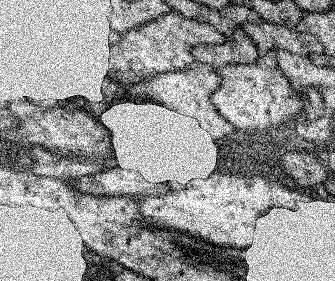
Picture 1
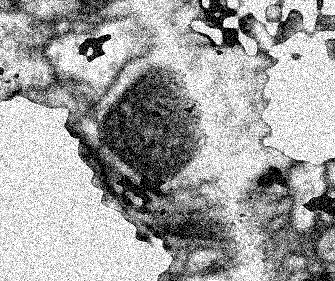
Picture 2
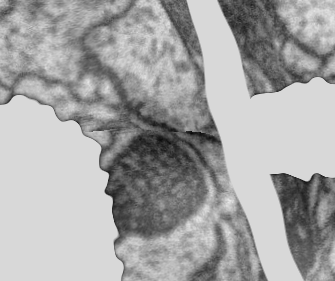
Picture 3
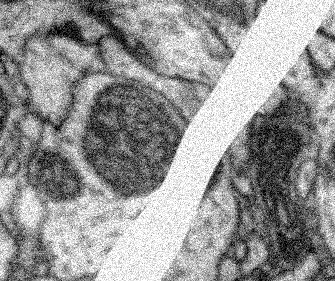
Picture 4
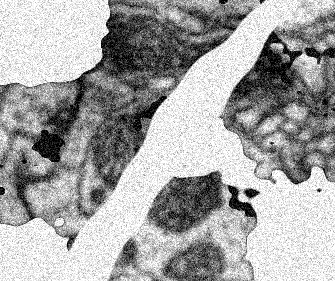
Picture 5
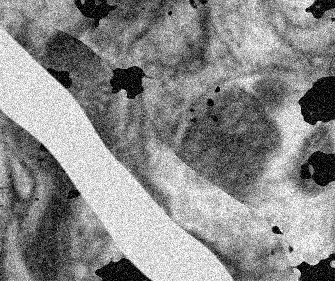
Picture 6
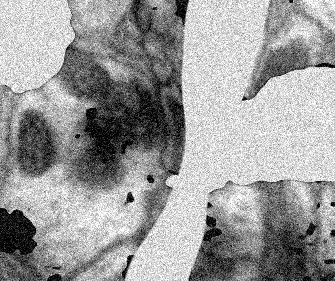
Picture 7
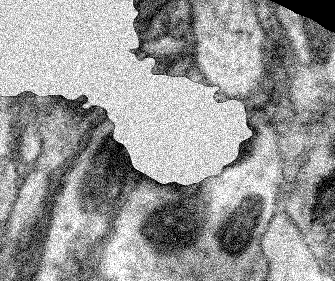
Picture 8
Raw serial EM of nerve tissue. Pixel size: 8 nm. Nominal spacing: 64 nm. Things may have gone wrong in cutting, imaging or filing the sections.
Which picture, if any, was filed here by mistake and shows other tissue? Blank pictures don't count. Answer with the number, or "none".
1

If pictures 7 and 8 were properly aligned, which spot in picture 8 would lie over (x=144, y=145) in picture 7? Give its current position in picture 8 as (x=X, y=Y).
(x=142, y=186)

